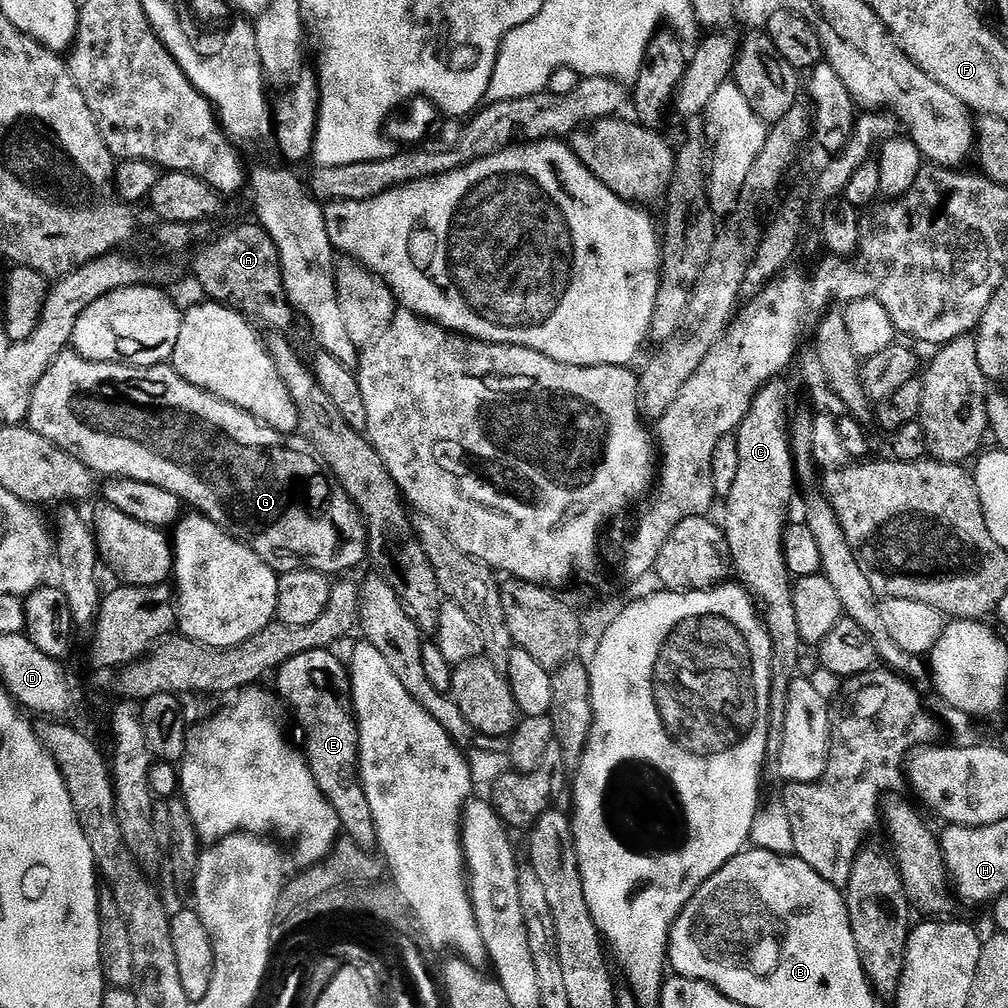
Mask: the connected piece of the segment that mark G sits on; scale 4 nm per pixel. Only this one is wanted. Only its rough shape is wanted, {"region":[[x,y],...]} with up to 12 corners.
{"region":[[66,350],[26,424],[170,490],[277,574],[368,555],[323,460],[186,382]]}

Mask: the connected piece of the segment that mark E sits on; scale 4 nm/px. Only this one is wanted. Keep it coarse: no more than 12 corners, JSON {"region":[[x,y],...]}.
{"region":[[326,648],[290,658],[275,691],[296,711],[314,782],[343,835],[378,848],[360,777],[352,678]]}

